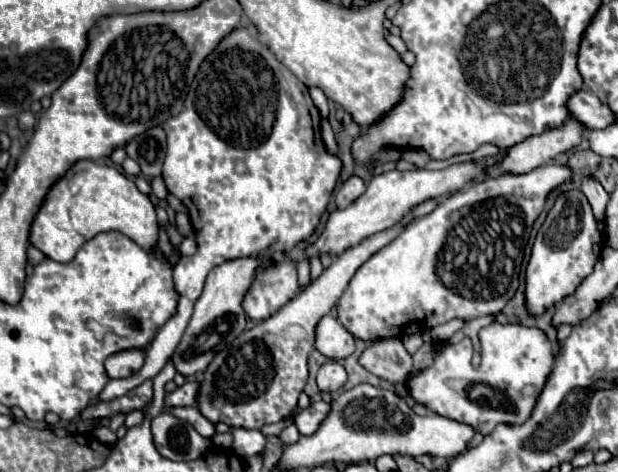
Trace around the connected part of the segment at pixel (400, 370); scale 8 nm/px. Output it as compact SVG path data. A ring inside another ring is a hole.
M379 339L363 351L361 365L365 365L365 369L379 379L395 385L403 381L403 377L411 371L413 361L401 339Z

